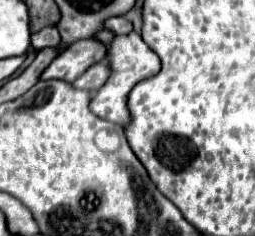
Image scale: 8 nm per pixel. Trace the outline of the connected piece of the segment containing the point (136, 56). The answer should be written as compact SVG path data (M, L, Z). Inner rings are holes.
M135 31L113 37L113 41L107 45L107 59L109 59L111 75L105 81L105 85L99 87L97 93L91 97L89 109L105 121L125 125L129 121L129 111L125 111L125 95L129 95L129 87L133 87L133 83L137 83L141 79L147 79L149 75L155 75L161 69L161 63L157 59L157 55L145 45L141 35L137 35Z

